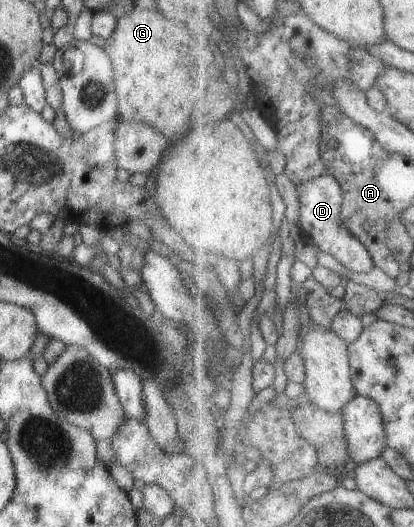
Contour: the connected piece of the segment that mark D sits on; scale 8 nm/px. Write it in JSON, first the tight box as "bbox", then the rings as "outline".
{"bbox":[299,175,377,272],"outline":[[[334,175],[320,176],[319,179],[299,184],[300,200],[302,202],[301,220],[308,238],[312,238],[315,244],[324,252],[333,255],[341,264],[354,272],[372,272],[377,264],[368,246],[360,240],[347,224],[344,224],[343,184]]]}

